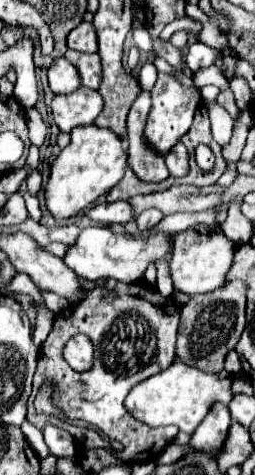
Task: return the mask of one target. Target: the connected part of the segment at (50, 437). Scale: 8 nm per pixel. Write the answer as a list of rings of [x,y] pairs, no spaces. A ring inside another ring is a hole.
[[[46,424],[42,432],[44,432],[44,442],[54,456],[58,456],[58,458],[60,456],[64,456],[64,458],[66,456],[70,456],[70,458],[76,456],[78,444],[66,430],[62,430],[58,426],[52,426],[52,424]]]

